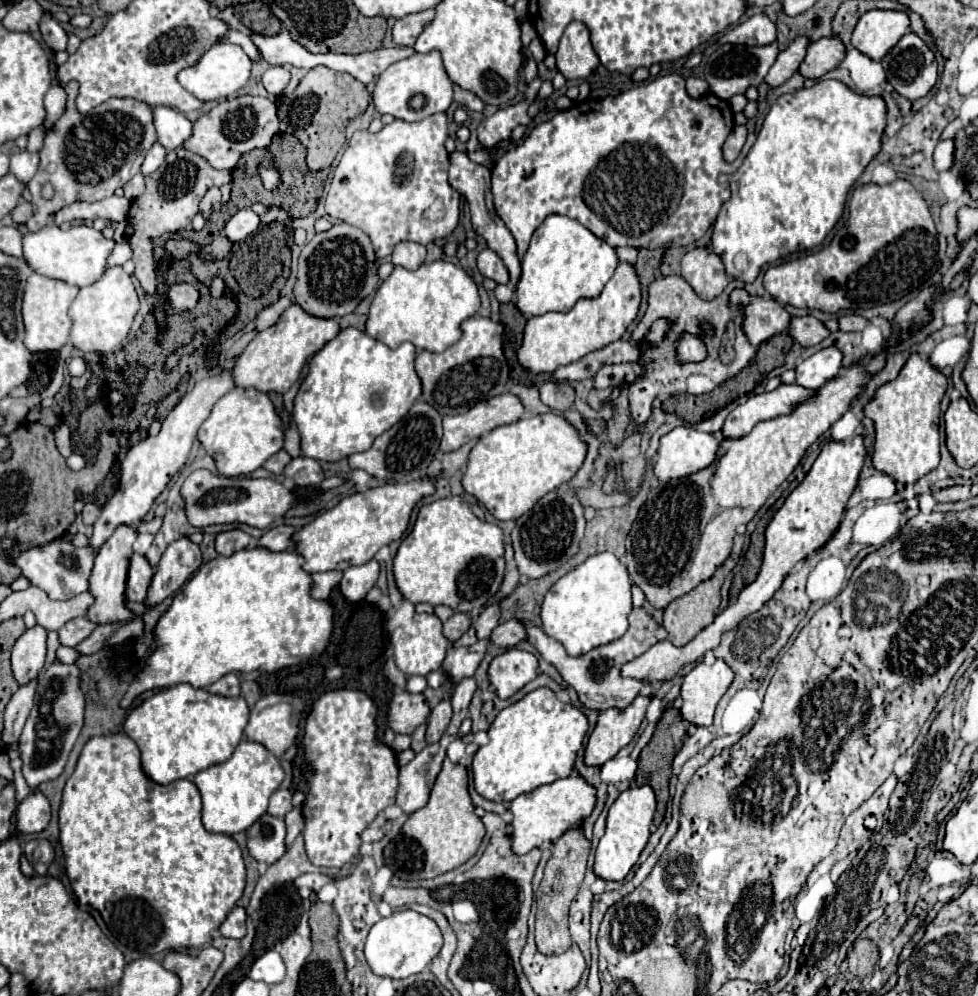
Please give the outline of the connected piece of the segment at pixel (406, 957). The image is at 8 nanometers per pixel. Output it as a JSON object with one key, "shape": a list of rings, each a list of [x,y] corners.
{"shape":[[[402,909],[402,911],[392,913],[390,917],[380,919],[370,929],[364,953],[366,953],[366,961],[368,961],[370,969],[376,975],[404,979],[404,977],[422,973],[430,965],[430,961],[438,955],[440,947],[442,947],[442,933],[440,933],[438,925],[432,919],[420,915],[412,909]]]}

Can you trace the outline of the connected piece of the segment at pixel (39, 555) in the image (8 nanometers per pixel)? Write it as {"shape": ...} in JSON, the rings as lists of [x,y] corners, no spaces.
{"shape":[[[60,537],[60,539],[54,539],[52,543],[34,545],[18,551],[18,555],[12,557],[12,563],[20,569],[22,577],[30,581],[30,585],[46,591],[50,599],[70,599],[78,593],[88,591],[88,577],[94,565],[94,555],[90,547],[78,549],[70,541]]]}

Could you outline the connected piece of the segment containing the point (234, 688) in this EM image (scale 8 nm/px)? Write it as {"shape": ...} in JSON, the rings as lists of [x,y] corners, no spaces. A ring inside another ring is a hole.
{"shape":[[[234,673],[220,677],[216,683],[208,687],[208,693],[222,695],[222,697],[238,697],[240,695],[240,681]]]}

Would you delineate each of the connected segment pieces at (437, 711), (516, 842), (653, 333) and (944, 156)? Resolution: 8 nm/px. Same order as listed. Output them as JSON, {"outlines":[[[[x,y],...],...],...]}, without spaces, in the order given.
{"outlines":[[[[440,701],[440,703],[432,709],[432,713],[430,713],[428,731],[426,731],[426,741],[428,741],[428,743],[436,743],[436,741],[444,735],[444,731],[446,731],[446,727],[448,727],[450,719],[452,719],[452,705],[450,705],[450,701]]],[[[576,771],[570,777],[556,779],[554,783],[536,787],[530,793],[524,793],[516,797],[510,803],[510,811],[514,815],[512,821],[512,851],[522,855],[528,853],[534,847],[540,847],[542,843],[552,843],[560,839],[568,829],[580,827],[582,821],[592,813],[596,807],[596,789],[580,777]]],[[[658,319],[654,325],[652,325],[652,329],[650,329],[650,333],[648,333],[648,341],[650,343],[660,343],[662,341],[662,337],[664,337],[664,333],[666,333],[666,329],[668,329],[668,321],[666,319]]],[[[954,139],[940,141],[934,151],[934,167],[936,171],[946,171],[954,163]]]]}

